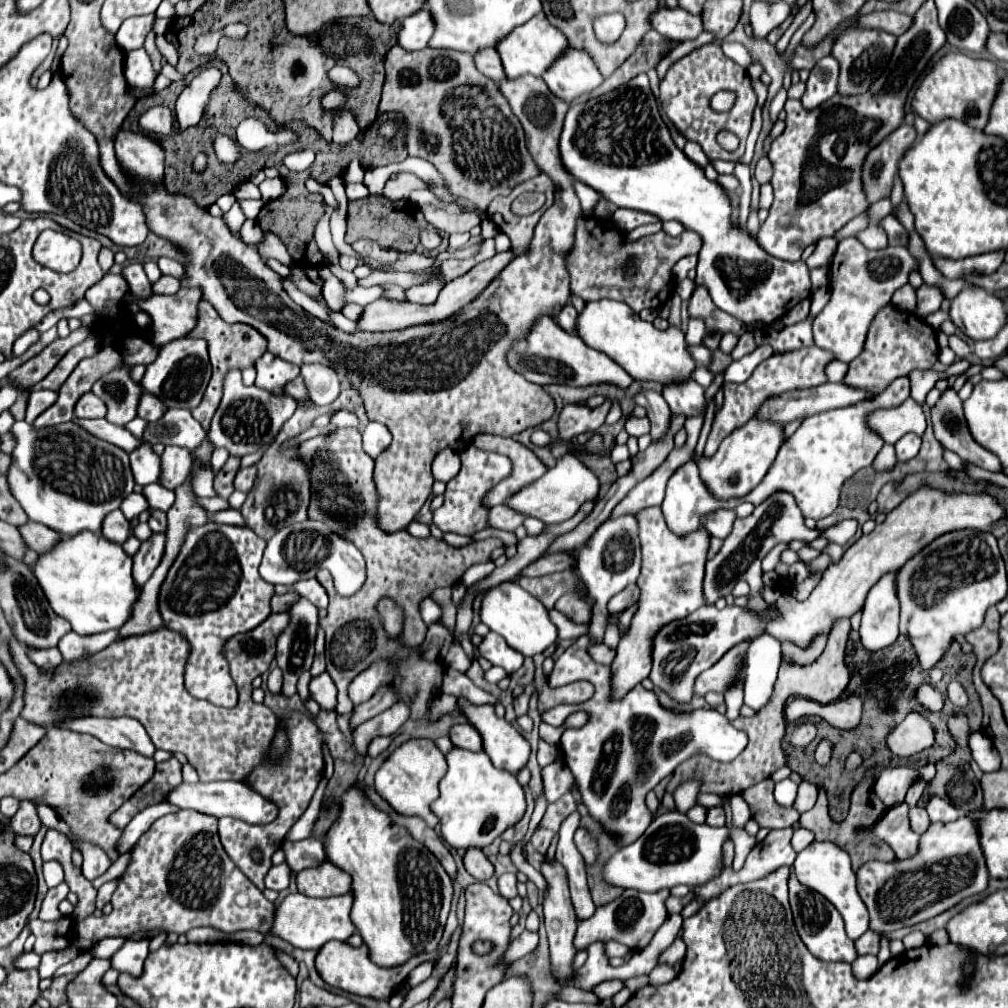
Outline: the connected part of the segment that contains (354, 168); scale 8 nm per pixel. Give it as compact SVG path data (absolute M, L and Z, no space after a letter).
M354 159L348 166L348 173L344 180L345 183L362 183L365 171L359 166L359 161Z

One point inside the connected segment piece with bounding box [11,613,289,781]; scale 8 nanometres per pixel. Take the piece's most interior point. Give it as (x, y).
(142, 677)

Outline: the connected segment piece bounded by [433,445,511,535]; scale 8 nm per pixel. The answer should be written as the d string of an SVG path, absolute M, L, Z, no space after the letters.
M469 445L461 453L461 471L447 483L445 503L433 513L433 523L443 531L453 531L459 535L473 535L489 527L489 509L485 507L485 495L505 477L511 475L511 459L507 455L481 451L475 445Z

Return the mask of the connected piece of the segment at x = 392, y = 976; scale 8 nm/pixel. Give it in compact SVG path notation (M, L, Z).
M329 941L327 945L323 945L319 951L317 951L317 957L315 957L315 967L319 971L319 975L333 987L339 987L343 991L349 991L349 993L355 993L355 995L371 995L371 997L377 997L377 999L389 999L395 991L395 985L403 983L409 975L409 971L419 965L421 961L425 959L437 959L437 951L431 953L431 955L415 955L413 959L409 959L405 965L401 967L393 967L393 969L381 969L377 967L371 959L369 959L369 951L367 951L367 945L361 945L361 947L351 947L349 943L343 943L343 941Z

